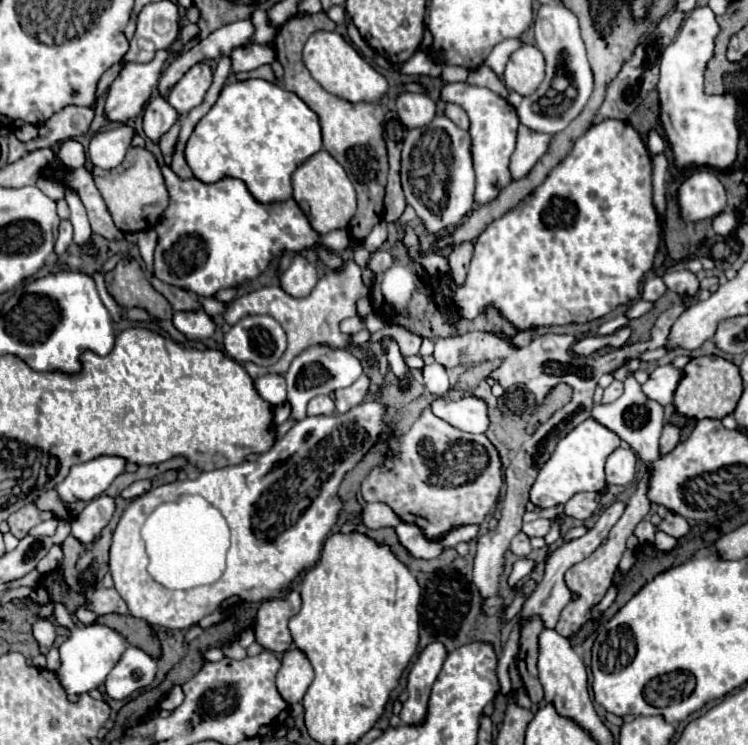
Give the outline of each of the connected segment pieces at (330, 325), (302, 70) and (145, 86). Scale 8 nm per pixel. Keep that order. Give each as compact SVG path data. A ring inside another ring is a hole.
M350 260L346 270L342 270L340 274L328 272L316 284L316 288L304 298L294 298L294 296L286 294L280 286L268 286L268 288L260 288L260 290L254 290L250 294L246 294L246 296L236 298L226 308L224 318L230 326L234 326L244 316L268 314L274 320L278 320L280 326L284 328L284 332L288 334L288 348L286 348L284 356L278 360L278 364L264 368L252 362L245 363L248 374L255 379L269 373L286 374L286 368L290 368L290 360L294 360L294 356L298 356L298 352L302 352L304 348L308 348L312 344L322 342L322 344L330 344L330 346L336 346L336 348L350 348L352 340L350 340L348 334L342 334L338 330L338 324L340 324L340 320L344 320L348 316L356 316L356 302L362 300L362 298L368 298L368 296L370 296L370 288L362 282L360 266L354 260Z
M298 14L286 20L284 26L278 28L274 38L274 50L278 62L284 66L284 88L294 92L302 98L320 118L324 150L330 152L342 168L348 172L350 182L358 194L358 212L348 224L348 232L356 242L364 242L364 238L372 232L372 228L384 216L384 188L388 176L388 156L386 156L386 142L384 142L384 110L376 102L346 102L330 92L326 92L308 72L302 62L302 48L312 32L318 30L336 30L336 24L328 18L328 14Z
M158 50L154 60L146 64L124 64L124 68L120 70L118 78L110 84L106 94L102 114L108 122L126 122L140 114L142 106L152 94L152 86L158 84L162 64L168 56L167 50Z

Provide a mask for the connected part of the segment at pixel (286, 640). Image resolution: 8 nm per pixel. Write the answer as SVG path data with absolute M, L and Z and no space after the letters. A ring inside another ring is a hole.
M290 590L284 598L270 598L262 602L254 624L256 642L266 650L286 652L292 644L288 620L298 612L298 608L300 594L296 590Z

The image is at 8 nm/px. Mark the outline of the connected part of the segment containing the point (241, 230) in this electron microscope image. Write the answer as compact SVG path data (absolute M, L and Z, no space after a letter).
M168 164L162 166L162 174L170 192L170 206L156 224L158 244L154 250L154 276L166 284L186 288L202 298L214 298L214 294L222 288L234 288L260 276L270 262L280 258L284 252L302 252L312 248L310 244L318 242L318 234L294 198L262 204L250 194L246 184L236 178L222 178L214 184L204 184L196 178L182 180Z

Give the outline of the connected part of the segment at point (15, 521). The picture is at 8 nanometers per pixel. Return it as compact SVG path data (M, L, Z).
M28 504L28 506L20 508L18 512L10 514L6 522L8 522L8 526L10 526L10 532L12 532L16 538L24 538L30 528L34 528L34 526L38 526L40 522L50 520L50 518L54 518L52 512L40 512L34 504Z

